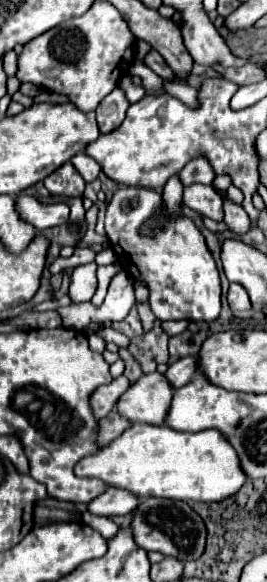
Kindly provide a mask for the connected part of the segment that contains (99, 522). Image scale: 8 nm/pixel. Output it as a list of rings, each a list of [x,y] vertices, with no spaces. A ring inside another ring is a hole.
[[[86,511],[86,513],[82,515],[82,519],[84,519],[84,523],[90,525],[92,529],[100,531],[100,535],[104,535],[106,539],[112,539],[112,537],[116,537],[116,533],[118,533],[118,525],[112,523],[108,517],[96,517],[96,515],[92,515],[92,513]]]

